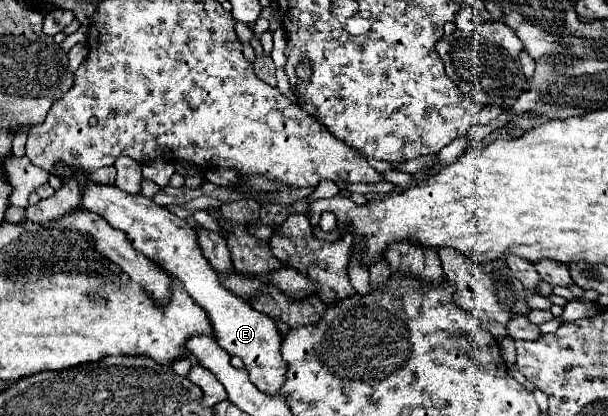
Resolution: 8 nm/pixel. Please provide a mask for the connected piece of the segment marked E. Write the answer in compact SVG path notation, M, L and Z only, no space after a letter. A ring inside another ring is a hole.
M55 165L55 175L61 179L61 183L79 181L81 205L105 217L113 227L125 231L139 253L159 263L173 279L177 279L183 285L183 289L189 293L189 297L199 307L205 309L219 347L225 349L229 355L237 355L243 359L249 379L263 393L277 395L279 387L285 381L285 369L287 369L287 363L283 363L279 351L281 349L279 329L267 315L255 311L249 303L245 303L241 297L237 297L235 293L223 287L221 275L213 271L209 261L203 257L203 251L199 249L197 233L187 225L187 221L179 219L167 207L157 205L149 197L123 193L117 185L95 185L95 181L89 181L89 171L71 169L67 165Z

